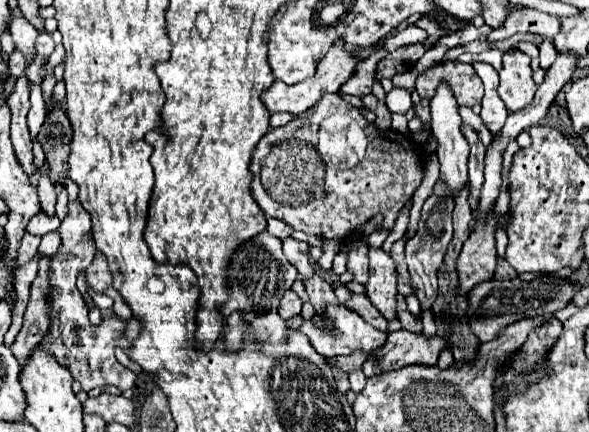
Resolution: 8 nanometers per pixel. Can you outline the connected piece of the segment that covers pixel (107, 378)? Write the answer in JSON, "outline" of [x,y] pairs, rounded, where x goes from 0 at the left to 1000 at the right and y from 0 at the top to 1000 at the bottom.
{"outline":[[[132,463],[119,468],[115,481],[119,481],[115,500],[98,528],[105,546],[105,569],[98,588],[92,588],[92,653],[85,653],[88,750],[78,782],[71,782],[68,801],[78,801],[78,810],[85,810],[85,819],[92,819],[92,829],[98,829],[98,838],[105,838],[105,847],[112,847],[122,861],[126,880],[132,880],[139,889],[139,903],[146,907],[177,889],[190,889],[200,894],[204,903],[217,903],[228,894],[231,866],[214,847],[207,847],[194,819],[197,782],[207,782],[214,769],[214,741],[207,741],[194,722],[183,722],[183,731],[177,731],[170,755],[154,755],[149,715],[129,667],[129,639],[143,620],[146,579],[163,579],[153,551],[156,514],[146,486],[139,486]]]}

